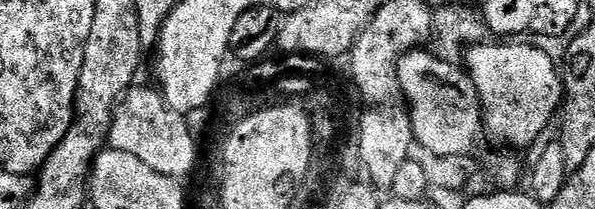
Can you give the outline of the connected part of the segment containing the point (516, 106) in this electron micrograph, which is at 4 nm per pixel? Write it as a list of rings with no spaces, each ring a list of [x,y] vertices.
[[[501,43],[505,45],[477,45],[473,50],[470,48],[467,53],[467,61],[469,57],[469,66],[467,66],[467,72],[469,80],[472,81],[475,91],[477,92],[477,98],[481,100],[481,108],[483,110],[483,129],[489,137],[497,145],[510,145],[513,149],[525,149],[528,145],[533,145],[541,136],[545,133],[545,128],[549,124],[554,124],[555,118],[558,116],[559,110],[563,105],[563,77],[559,72],[559,65],[556,65],[547,54],[541,49],[536,49],[533,45],[509,45],[513,43]]]

